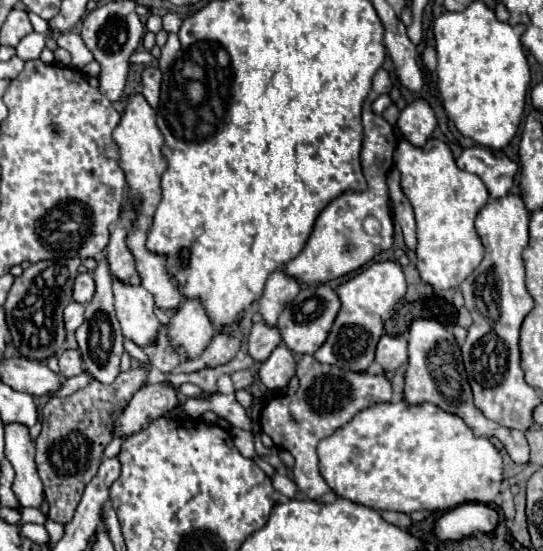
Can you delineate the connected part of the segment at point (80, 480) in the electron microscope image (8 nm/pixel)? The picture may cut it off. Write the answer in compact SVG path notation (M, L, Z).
M135 368L121 372L113 384L101 384L91 380L85 388L73 392L71 396L53 396L43 408L43 430L37 444L37 472L43 480L45 498L49 502L49 520L67 524L81 500L85 484L97 474L103 458L103 448L111 442L113 424L117 416L125 410L133 394L145 384L145 368Z

